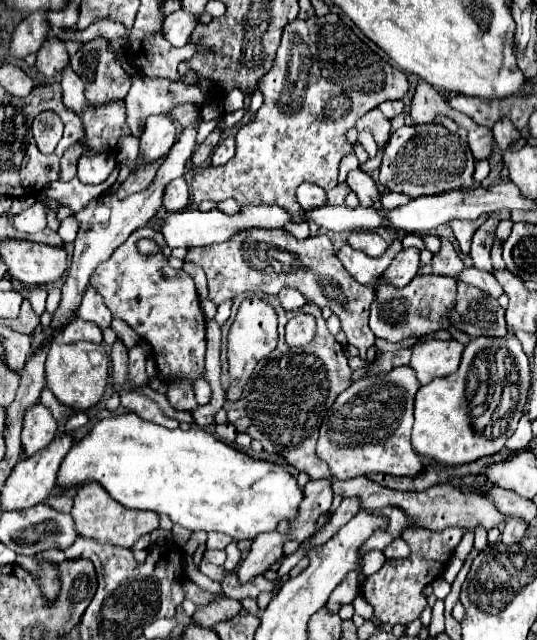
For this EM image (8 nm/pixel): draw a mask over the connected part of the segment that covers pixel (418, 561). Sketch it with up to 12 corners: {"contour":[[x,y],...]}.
{"contour":[[406,530],[404,560],[386,560],[362,596],[386,624],[426,608],[422,588],[446,568],[464,530]]}

